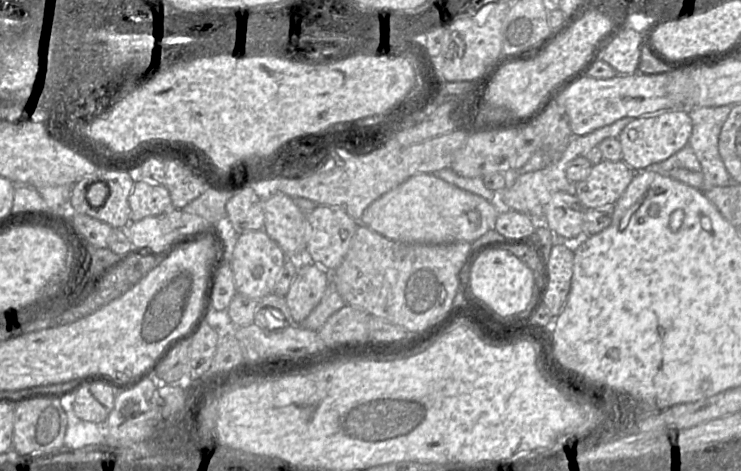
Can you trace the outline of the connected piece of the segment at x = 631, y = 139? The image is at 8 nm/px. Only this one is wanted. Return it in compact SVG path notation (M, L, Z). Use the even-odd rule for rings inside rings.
M685 111L665 112L655 117L635 118L620 133L622 161L634 170L666 160L688 145L692 133L692 120Z

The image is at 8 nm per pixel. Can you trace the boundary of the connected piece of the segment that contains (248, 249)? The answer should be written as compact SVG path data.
M264 230L245 232L238 236L231 255L236 293L252 299L262 299L274 292L278 277L286 262L286 255Z

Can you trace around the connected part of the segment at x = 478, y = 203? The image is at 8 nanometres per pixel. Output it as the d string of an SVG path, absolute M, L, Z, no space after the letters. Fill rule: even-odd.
M416 174L371 203L359 223L397 243L473 243L489 230L495 229L500 212L499 195L498 202L491 203L433 174Z

